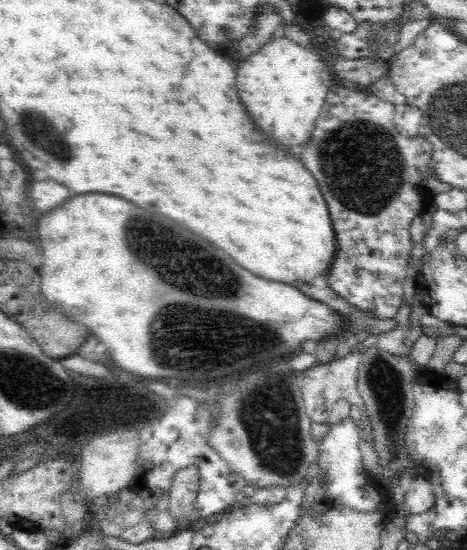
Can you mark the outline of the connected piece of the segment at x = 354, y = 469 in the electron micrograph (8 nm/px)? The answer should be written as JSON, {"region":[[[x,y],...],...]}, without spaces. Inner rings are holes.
{"region":[[[349,416],[331,425],[330,430],[320,440],[318,444],[318,447],[320,447],[318,464],[323,473],[318,474],[318,476],[320,475],[321,479],[329,480],[328,504],[342,503],[343,505],[354,507],[354,509],[366,510],[366,508],[372,508],[372,506],[362,506],[362,504],[370,504],[370,502],[364,502],[366,494],[364,494],[362,486],[366,482],[366,477],[370,474],[362,470],[361,455],[358,450],[359,429],[356,423],[354,418]]]}

